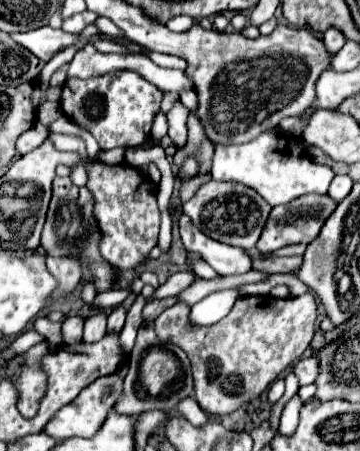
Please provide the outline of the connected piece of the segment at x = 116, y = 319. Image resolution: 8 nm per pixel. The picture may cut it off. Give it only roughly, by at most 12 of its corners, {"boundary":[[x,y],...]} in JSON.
{"boundary":[[118,305],[108,317],[108,333],[120,333],[126,309]]}

